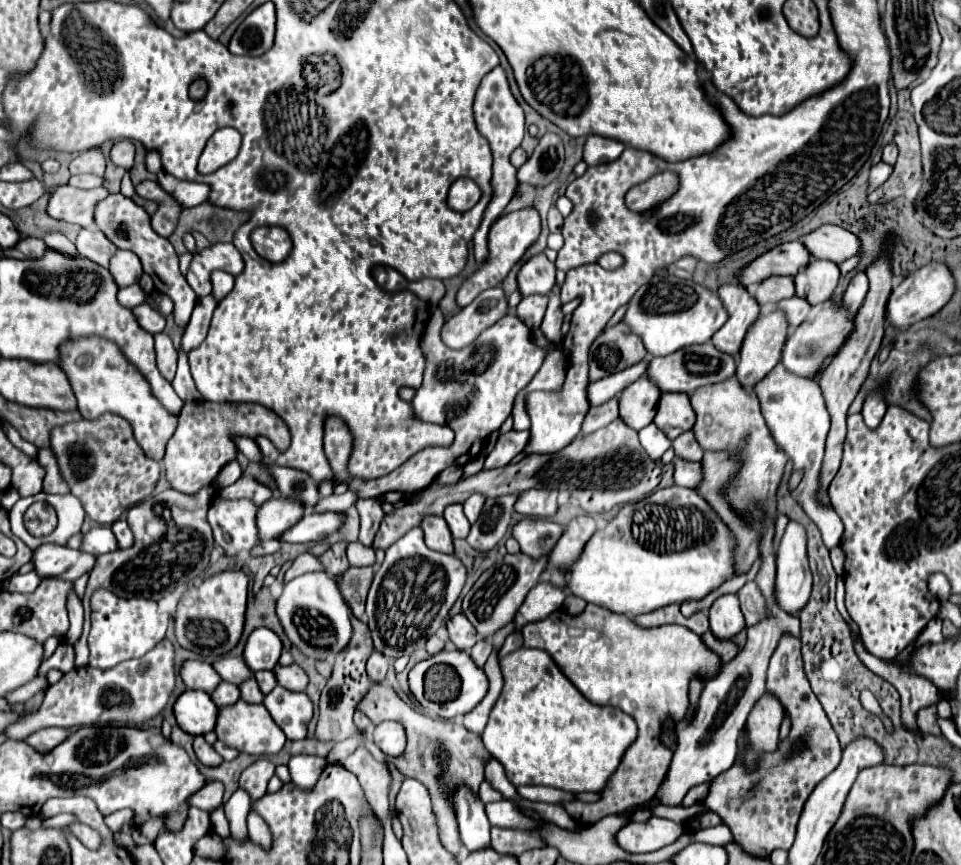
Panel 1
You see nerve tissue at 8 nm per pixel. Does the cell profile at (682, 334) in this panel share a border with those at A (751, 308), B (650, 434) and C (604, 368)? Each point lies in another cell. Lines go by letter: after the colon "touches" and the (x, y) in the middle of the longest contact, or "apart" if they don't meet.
A: touches (725, 311)
B: apart
C: touches (636, 336)

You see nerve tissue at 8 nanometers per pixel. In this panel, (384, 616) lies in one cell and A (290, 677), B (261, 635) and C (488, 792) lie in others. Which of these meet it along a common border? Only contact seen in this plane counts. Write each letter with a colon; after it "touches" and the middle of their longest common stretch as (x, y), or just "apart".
A: apart
B: apart
C: apart

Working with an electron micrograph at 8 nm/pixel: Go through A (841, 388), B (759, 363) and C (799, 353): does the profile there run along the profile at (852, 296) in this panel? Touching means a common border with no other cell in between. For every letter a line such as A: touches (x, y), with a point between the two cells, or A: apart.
A: touches (865, 294)
B: apart
C: touches (843, 312)

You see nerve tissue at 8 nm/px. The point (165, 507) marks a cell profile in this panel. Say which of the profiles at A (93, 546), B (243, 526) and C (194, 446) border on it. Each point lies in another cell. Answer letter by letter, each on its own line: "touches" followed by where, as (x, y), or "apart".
A: touches (107, 553)
B: touches (209, 522)
C: touches (188, 493)

